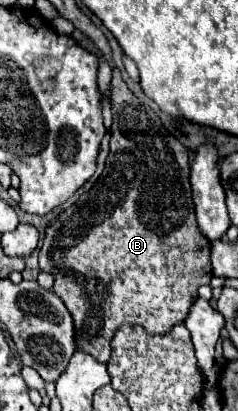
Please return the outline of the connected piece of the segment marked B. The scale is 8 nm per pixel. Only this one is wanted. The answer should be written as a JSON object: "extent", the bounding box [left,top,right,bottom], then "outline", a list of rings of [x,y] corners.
{"extent":[40,70,212,362],"outline":[[[114,70],[112,78],[112,114],[114,114],[114,124],[112,124],[112,138],[110,138],[110,156],[106,160],[106,168],[100,174],[98,182],[78,198],[76,204],[72,204],[68,210],[64,210],[54,222],[48,224],[44,244],[40,248],[40,270],[50,272],[54,276],[54,286],[52,290],[64,300],[68,306],[74,324],[76,324],[76,344],[80,350],[90,352],[98,362],[108,362],[110,358],[110,340],[116,334],[116,330],[122,324],[140,324],[144,326],[150,334],[164,334],[170,332],[170,328],[176,322],[182,322],[188,316],[190,306],[198,298],[198,288],[202,284],[210,284],[212,280],[212,266],[210,266],[210,242],[202,232],[198,230],[196,216],[194,216],[194,202],[192,202],[192,192],[190,192],[190,152],[162,126],[160,118],[154,114],[150,106],[140,104],[140,100],[128,90],[124,84],[122,76],[118,70]]]}

